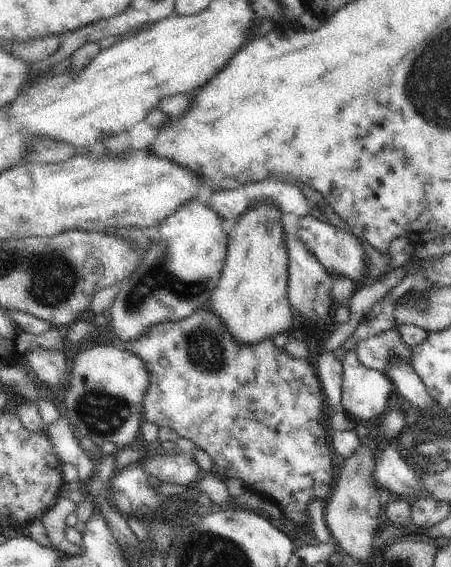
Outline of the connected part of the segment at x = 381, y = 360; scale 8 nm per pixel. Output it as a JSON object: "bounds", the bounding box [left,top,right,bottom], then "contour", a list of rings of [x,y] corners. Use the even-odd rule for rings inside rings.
{"bounds":[354,328,412,374],"contour":[[[396,328],[383,331],[365,341],[358,341],[354,348],[357,349],[357,358],[362,365],[385,374],[394,357],[412,367],[412,348],[402,340]]]}

